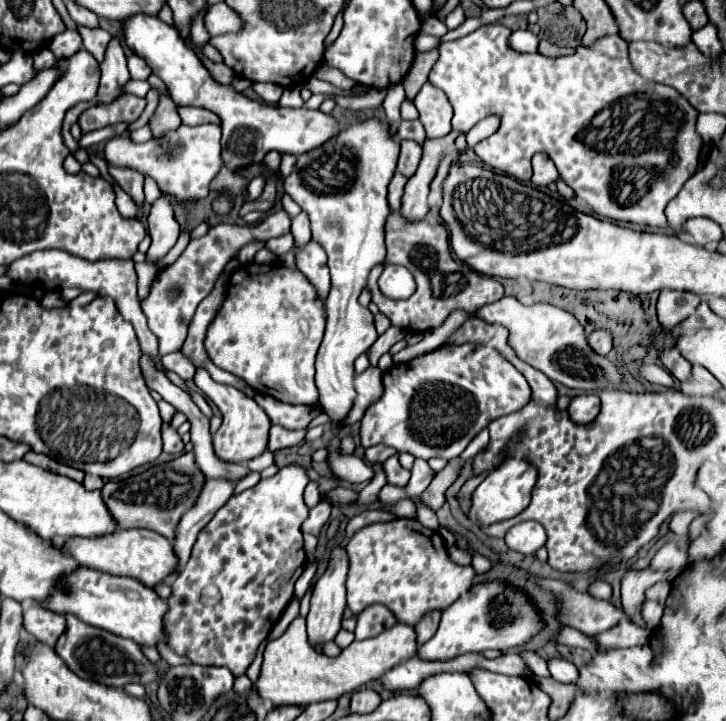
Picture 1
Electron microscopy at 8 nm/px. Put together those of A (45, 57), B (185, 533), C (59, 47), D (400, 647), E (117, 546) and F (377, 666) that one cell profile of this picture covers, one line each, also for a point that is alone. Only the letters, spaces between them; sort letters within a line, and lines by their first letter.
A
B
C
D F
E

